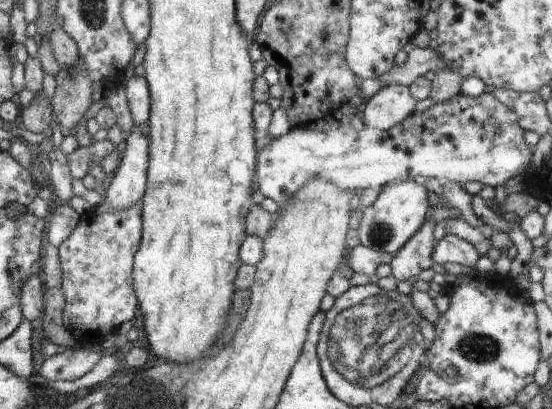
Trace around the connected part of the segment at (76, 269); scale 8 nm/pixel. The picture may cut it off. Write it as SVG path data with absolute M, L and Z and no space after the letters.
M104 201L102 204L97 207L90 207L80 218L78 225L74 228L71 236L68 236L60 248L58 248L59 258L61 262L61 288L64 296L64 312L62 312L62 324L64 328L72 337L73 340L80 342L82 345L90 343L103 343L104 339L107 336L117 334L120 327L124 322L133 322L134 317L136 316L136 310L138 310L138 298L134 293L133 286L133 261L138 248L140 247L141 235L142 235L142 218L140 214L140 208L142 208L142 202L136 202L132 204L130 208L126 210L116 210L112 208L108 202Z

